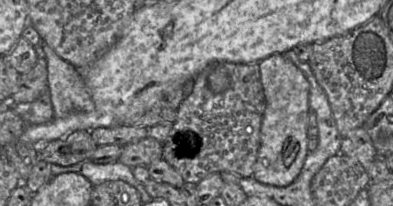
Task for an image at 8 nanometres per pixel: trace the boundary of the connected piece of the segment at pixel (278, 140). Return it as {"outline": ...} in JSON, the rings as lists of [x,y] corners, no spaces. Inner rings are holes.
{"outline":[[[272,54],[259,63],[265,93],[265,111],[260,148],[253,177],[260,183],[287,187],[299,176],[308,156],[310,83],[305,74],[284,54]]]}

